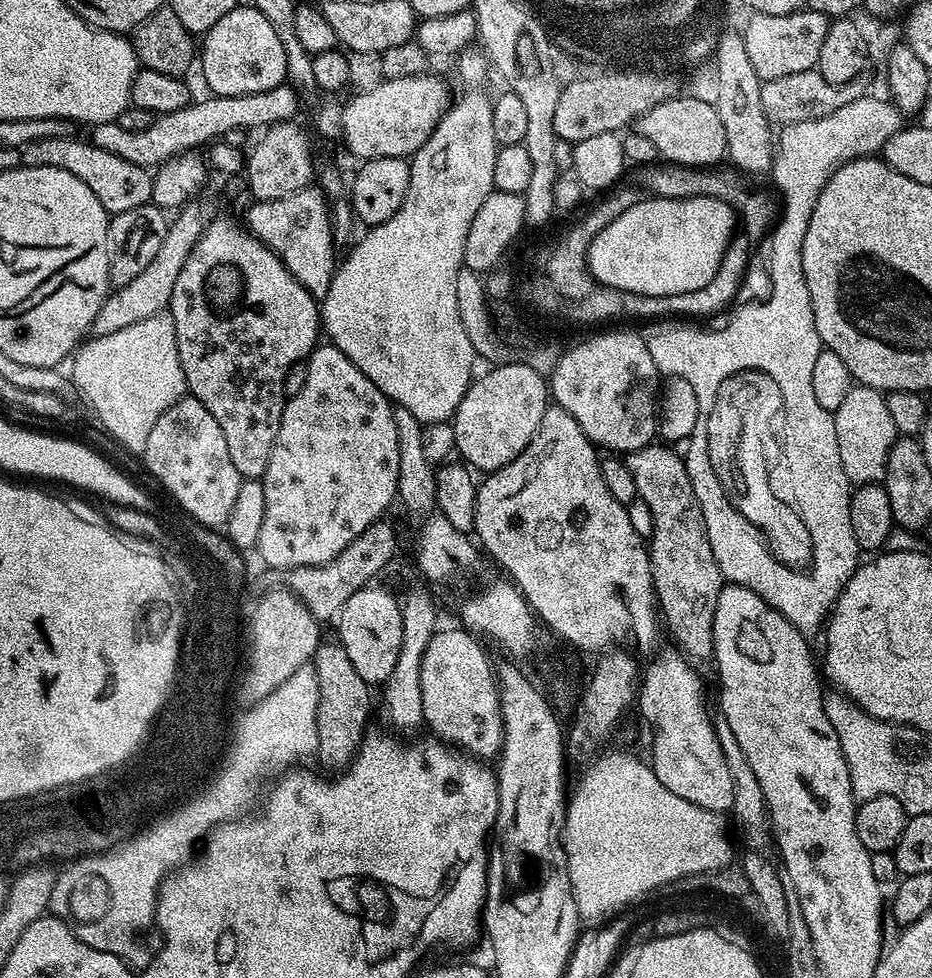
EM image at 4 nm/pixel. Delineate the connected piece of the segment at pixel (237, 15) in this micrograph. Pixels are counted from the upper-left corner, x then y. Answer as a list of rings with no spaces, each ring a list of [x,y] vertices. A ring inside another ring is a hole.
[[[237,6],[230,10],[208,32],[203,33],[202,43],[198,48],[198,72],[204,75],[208,83],[207,91],[214,96],[233,96],[234,94],[254,94],[258,90],[270,90],[274,86],[285,83],[288,71],[286,70],[286,50],[282,50],[282,42],[278,34],[274,34],[274,26],[266,22],[266,18],[254,6]]]

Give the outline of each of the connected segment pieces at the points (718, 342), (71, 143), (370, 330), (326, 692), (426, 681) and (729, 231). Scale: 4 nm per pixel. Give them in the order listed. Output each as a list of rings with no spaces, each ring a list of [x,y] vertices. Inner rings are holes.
[[[865,94],[854,102],[846,102],[846,106],[834,110],[834,114],[826,114],[826,118],[783,125],[774,144],[770,169],[782,207],[772,231],[759,245],[772,279],[767,305],[740,315],[729,315],[728,325],[713,332],[695,328],[692,325],[695,323],[680,318],[657,319],[642,332],[657,373],[686,378],[686,382],[694,386],[694,398],[698,398],[698,422],[687,441],[686,463],[718,570],[727,583],[754,590],[758,598],[781,612],[805,634],[825,627],[833,604],[861,563],[862,550],[854,538],[854,526],[850,526],[853,485],[883,481],[887,455],[898,433],[879,388],[852,387],[834,415],[822,410],[814,399],[810,377],[814,375],[814,361],[818,359],[822,345],[814,326],[806,274],[802,274],[802,242],[806,238],[810,214],[814,214],[814,202],[818,202],[818,194],[828,179],[846,162],[876,156],[884,143],[905,124],[905,117],[891,102]],[[848,480],[853,480],[853,485],[848,485]],[[744,522],[750,526],[756,542],[728,546],[728,532],[738,536],[738,526],[744,526]]]
[[[38,138],[22,150],[23,167],[54,166],[74,174],[74,178],[82,178],[82,182],[94,190],[94,198],[102,202],[109,214],[134,210],[134,206],[142,206],[151,201],[153,173],[149,169],[134,166],[134,162],[126,162],[126,158],[118,158],[118,154],[110,154],[107,150],[98,150],[98,146],[87,139],[80,139]]]
[[[464,54],[459,57],[458,76],[466,87],[461,90],[460,97],[453,99],[449,103],[447,112],[440,117],[438,126],[430,134],[430,138],[426,138],[426,142],[416,151],[416,155],[410,160],[410,186],[406,198],[402,202],[402,206],[387,220],[385,224],[373,224],[367,229],[368,232],[356,245],[352,248],[352,253],[348,257],[339,261],[338,267],[333,271],[332,281],[330,282],[330,290],[326,290],[326,298],[320,304],[320,319],[322,321],[322,332],[332,345],[338,350],[342,350],[342,354],[346,354],[346,358],[350,358],[350,362],[354,362],[354,366],[358,366],[358,370],[362,370],[362,374],[366,374],[366,378],[370,378],[370,382],[374,382],[374,386],[378,386],[378,390],[382,390],[382,394],[392,401],[393,405],[410,410],[410,414],[414,414],[414,418],[418,418],[420,423],[425,426],[431,424],[440,424],[451,421],[456,415],[456,408],[462,402],[462,398],[466,394],[468,385],[474,379],[474,371],[472,372],[472,363],[478,360],[474,346],[470,344],[466,331],[462,328],[462,321],[459,317],[458,310],[458,276],[460,268],[464,267],[464,251],[466,250],[466,234],[470,234],[470,222],[474,222],[474,214],[478,214],[478,206],[482,206],[482,202],[486,202],[486,198],[494,191],[494,158],[496,157],[496,149],[498,147],[494,138],[494,122],[492,121],[492,100],[484,97],[484,92],[480,88],[476,88],[484,80],[484,68],[486,69],[486,60],[483,55],[468,56]]]
[[[321,639],[316,652],[312,656],[310,666],[316,671],[318,678],[318,746],[315,755],[328,768],[343,770],[349,765],[363,742],[368,728],[368,715],[372,712],[373,689],[354,670],[354,662],[350,662],[350,654],[340,645],[339,639]]]
[[[441,627],[436,631],[422,658],[420,677],[424,724],[437,740],[445,741],[477,758],[496,758],[504,741],[496,668],[488,661],[480,645],[483,643],[463,627],[455,627]]]
[[[657,196],[655,198],[640,198],[636,204],[630,206],[624,213],[609,219],[604,229],[592,239],[588,246],[587,267],[597,284],[606,287],[617,288],[620,291],[630,291],[634,295],[677,296],[678,294],[690,294],[690,290],[702,290],[716,277],[716,271],[722,262],[724,251],[731,243],[734,233],[737,231],[738,213],[729,201],[719,196]]]

